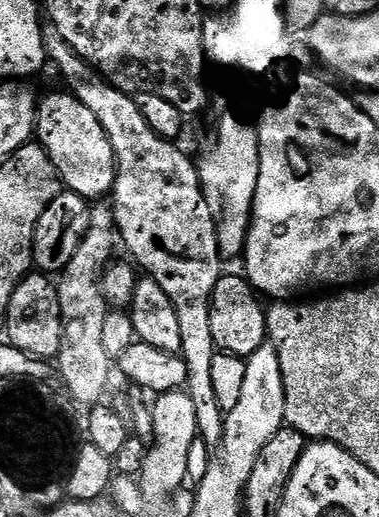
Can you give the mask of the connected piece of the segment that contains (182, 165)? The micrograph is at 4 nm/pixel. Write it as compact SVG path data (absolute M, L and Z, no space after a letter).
M53 31L44 32L43 46L47 49L50 64L59 68L61 76L67 80L66 88L79 100L97 115L97 123L105 131L105 135L110 139L115 156L115 187L113 198L115 197L115 225L119 228L118 236L121 238L121 245L131 252L130 260L146 276L152 277L159 284L161 291L169 295L173 307L177 311L177 320L181 326L181 356L187 368L187 383L185 391L189 399L193 399L193 408L197 411L197 431L199 437L208 447L218 447L223 442L223 422L225 414L223 408L217 403L217 395L214 394L213 374L209 371L213 367L213 359L216 355L215 340L213 339L213 327L211 326L211 296L217 287L221 270L219 261L219 232L215 230L215 216L211 213L209 203L203 194L203 184L199 182L199 170L196 162L190 161L178 148L178 144L166 141L163 137L158 137L145 123L145 115L137 111L137 103L130 93L122 93L116 85L102 80L100 74L92 66L83 61Z

